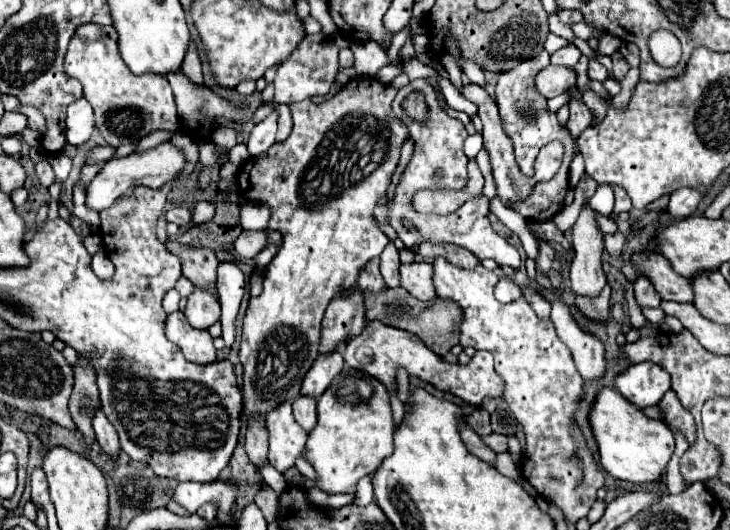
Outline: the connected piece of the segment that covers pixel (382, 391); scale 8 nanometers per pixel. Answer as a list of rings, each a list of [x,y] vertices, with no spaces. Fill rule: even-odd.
[[[344,365],[344,369],[334,377],[330,387],[318,399],[318,425],[308,435],[308,443],[306,443],[304,457],[318,473],[316,485],[326,493],[354,493],[356,483],[364,475],[374,473],[380,467],[380,463],[386,457],[390,457],[390,453],[394,451],[392,435],[394,435],[394,423],[392,423],[390,395],[386,387],[374,377],[370,377],[368,373]]]

